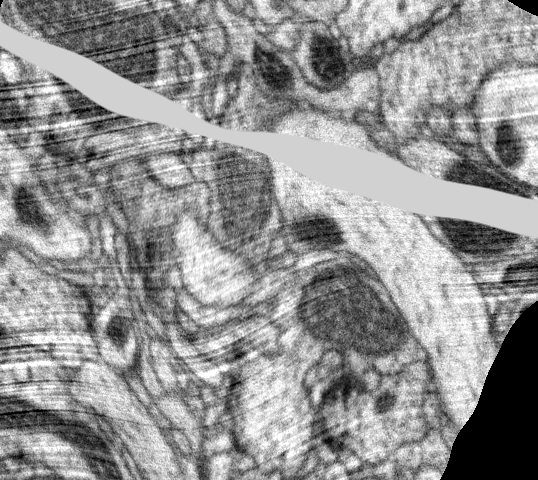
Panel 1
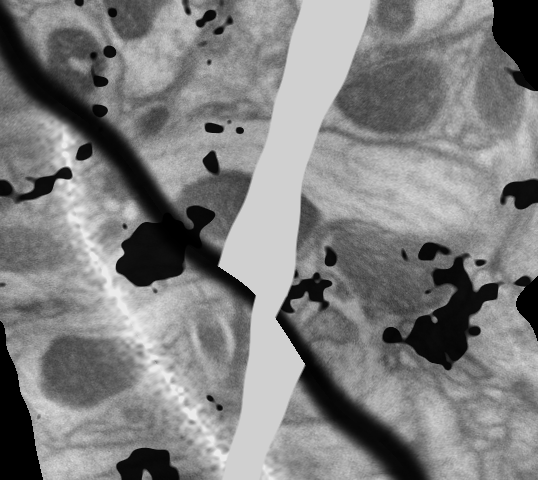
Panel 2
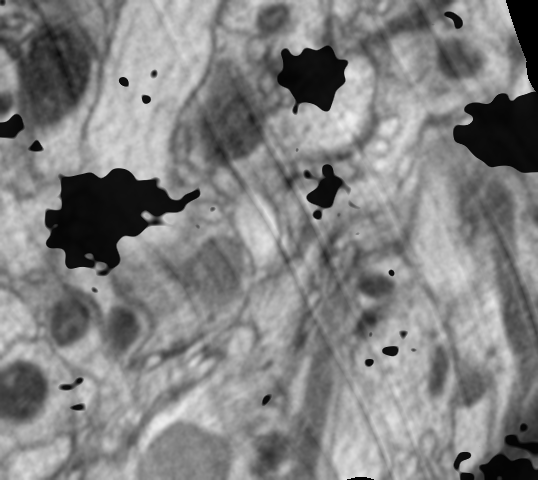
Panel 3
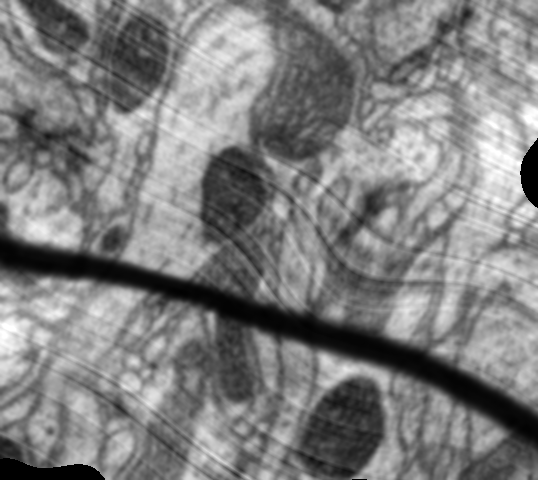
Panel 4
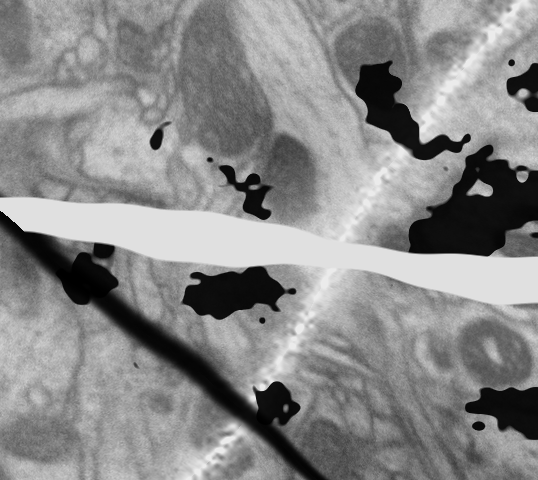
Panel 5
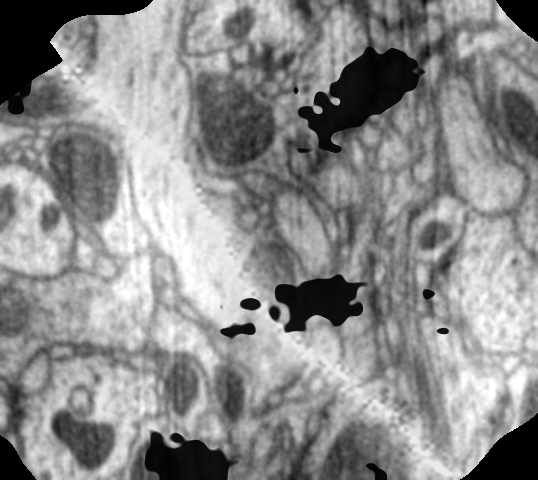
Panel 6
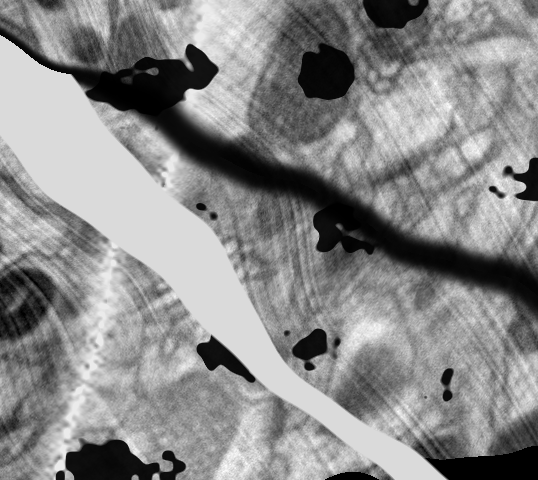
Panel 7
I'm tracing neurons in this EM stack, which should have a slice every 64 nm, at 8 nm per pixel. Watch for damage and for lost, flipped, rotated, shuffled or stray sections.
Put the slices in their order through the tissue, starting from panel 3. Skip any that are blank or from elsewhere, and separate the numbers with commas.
3, 6, 1, 7, 5, 2, 4

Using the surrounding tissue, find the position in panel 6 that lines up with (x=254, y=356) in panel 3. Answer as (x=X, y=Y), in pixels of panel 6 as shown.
(x=344, y=347)

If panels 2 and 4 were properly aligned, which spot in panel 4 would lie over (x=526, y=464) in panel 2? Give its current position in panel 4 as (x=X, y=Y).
(x=508, y=49)

